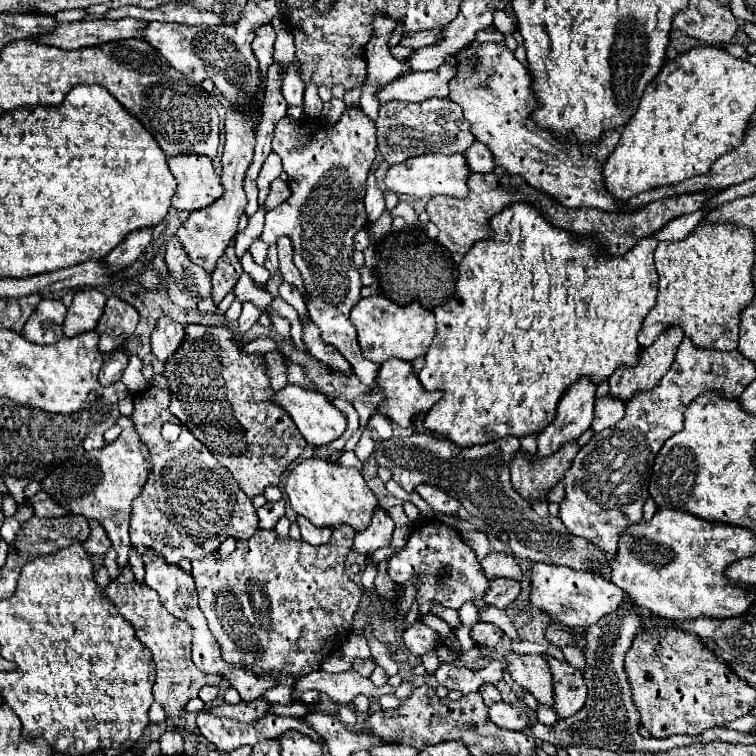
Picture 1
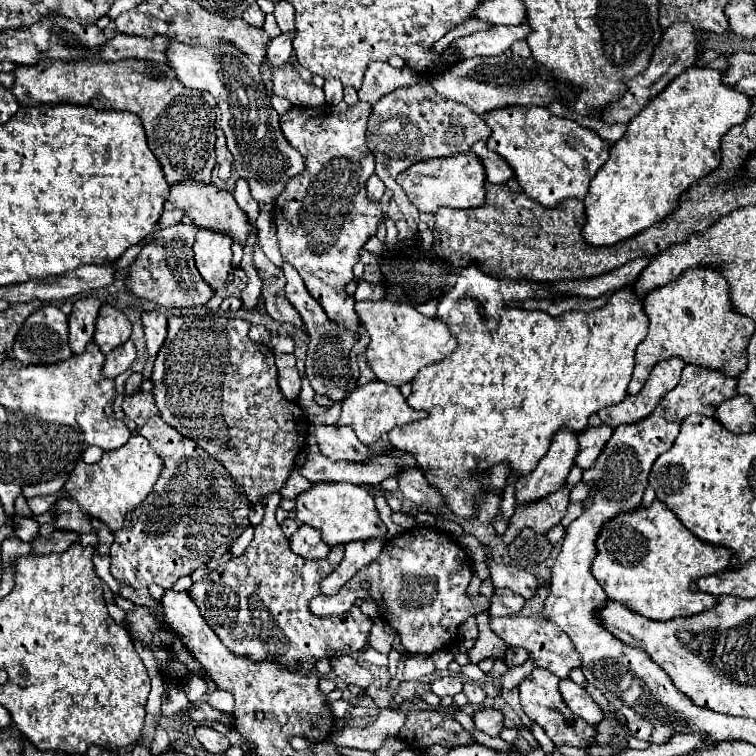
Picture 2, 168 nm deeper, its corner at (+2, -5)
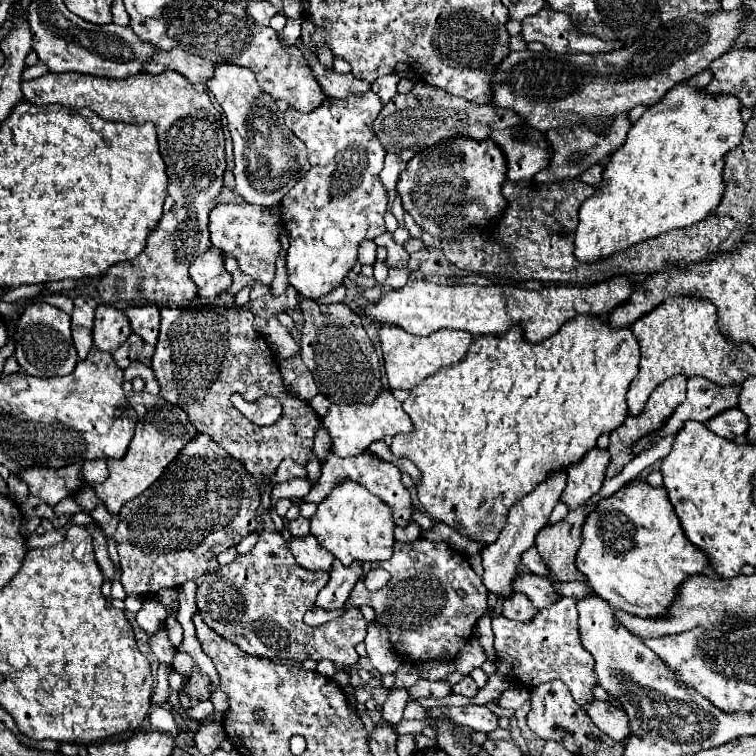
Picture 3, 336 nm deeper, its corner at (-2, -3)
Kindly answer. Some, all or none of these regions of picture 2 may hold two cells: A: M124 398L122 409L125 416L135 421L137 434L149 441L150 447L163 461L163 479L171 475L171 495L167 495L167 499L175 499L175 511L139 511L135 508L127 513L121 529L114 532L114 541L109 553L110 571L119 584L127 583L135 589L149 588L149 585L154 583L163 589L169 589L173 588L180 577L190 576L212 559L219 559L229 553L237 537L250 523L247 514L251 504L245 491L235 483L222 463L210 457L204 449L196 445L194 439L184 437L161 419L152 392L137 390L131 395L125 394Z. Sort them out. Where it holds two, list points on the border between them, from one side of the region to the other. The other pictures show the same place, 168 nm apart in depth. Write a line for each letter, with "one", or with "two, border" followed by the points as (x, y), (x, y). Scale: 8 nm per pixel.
A: one

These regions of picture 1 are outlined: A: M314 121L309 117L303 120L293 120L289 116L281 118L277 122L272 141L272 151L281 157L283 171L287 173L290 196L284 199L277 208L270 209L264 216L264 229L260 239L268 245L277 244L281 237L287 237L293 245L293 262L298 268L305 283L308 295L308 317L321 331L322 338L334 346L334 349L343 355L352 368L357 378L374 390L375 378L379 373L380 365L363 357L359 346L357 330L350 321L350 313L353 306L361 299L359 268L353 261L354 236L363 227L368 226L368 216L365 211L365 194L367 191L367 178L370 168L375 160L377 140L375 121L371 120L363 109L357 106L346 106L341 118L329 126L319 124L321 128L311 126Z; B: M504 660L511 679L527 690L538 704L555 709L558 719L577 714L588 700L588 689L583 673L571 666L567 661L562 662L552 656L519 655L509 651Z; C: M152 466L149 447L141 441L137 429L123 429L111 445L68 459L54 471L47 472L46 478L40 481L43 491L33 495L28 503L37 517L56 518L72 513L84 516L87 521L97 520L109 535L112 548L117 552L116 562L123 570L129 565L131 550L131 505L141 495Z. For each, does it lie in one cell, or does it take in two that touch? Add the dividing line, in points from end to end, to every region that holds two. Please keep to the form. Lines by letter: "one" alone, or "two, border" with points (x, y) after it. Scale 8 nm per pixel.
A: one
B: two, border (544, 656), (552, 676), (554, 708)
C: two, border (43, 490), (55, 502), (70, 512)

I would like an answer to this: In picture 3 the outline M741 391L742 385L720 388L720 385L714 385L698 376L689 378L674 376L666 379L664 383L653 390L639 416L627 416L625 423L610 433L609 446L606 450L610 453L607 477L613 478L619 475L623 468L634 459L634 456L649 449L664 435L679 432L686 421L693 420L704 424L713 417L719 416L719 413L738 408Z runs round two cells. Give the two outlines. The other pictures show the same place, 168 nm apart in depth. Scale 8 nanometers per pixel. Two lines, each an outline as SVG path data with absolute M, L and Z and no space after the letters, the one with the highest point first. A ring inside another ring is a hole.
M674 376L666 379L664 383L653 390L653 393L651 393L651 396L645 404L645 408L639 416L627 416L625 423L618 429L615 429L614 432L610 433L609 446L606 450L610 453L607 470L608 478L613 478L623 471L623 468L634 459L632 447L636 445L636 442L657 432L658 429L662 429L663 425L667 422L667 419L670 419L670 417L673 416L675 409L678 409L679 405L682 405L686 398L687 386L686 378L684 376Z
M693 376L686 378L686 386L687 398L684 403L679 405L678 409L675 409L673 416L671 416L670 419L667 419L667 422L663 425L662 429L658 429L657 432L636 442L636 445L632 447L634 456L638 456L640 453L643 453L645 449L649 449L651 445L657 443L657 441L659 441L664 435L676 434L676 432L679 432L686 421L693 420L704 424L705 422L710 421L713 417L719 416L719 413L726 412L728 409L738 408L742 385L720 388L720 385L714 385L710 381L704 380L704 378Z

